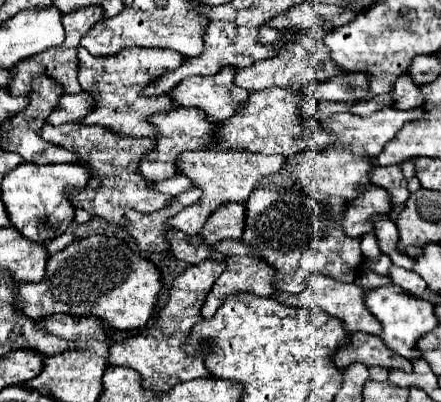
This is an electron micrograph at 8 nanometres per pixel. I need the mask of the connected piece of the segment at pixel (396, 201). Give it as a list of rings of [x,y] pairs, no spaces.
[[[397,165],[391,167],[375,167],[369,173],[369,181],[377,187],[383,187],[391,195],[393,205],[403,205],[409,199],[407,181],[401,175],[401,169]]]

